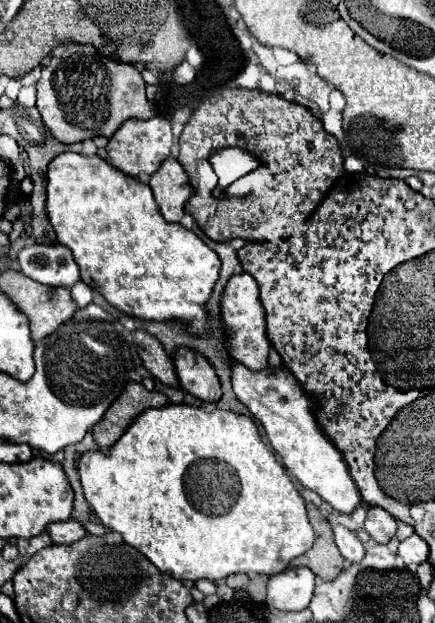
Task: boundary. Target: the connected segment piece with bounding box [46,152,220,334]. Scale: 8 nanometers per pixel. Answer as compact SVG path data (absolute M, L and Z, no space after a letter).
M76 152L56 156L56 160L48 164L46 178L46 216L54 226L58 242L74 252L82 282L90 288L98 288L106 302L128 316L142 320L180 318L190 324L192 334L208 330L210 322L206 314L206 300L218 280L220 260L216 252L212 252L192 230L162 218L148 184L122 174L100 156L88 158Z

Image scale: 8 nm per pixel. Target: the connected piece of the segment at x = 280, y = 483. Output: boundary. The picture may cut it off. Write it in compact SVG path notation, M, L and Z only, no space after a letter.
M166 404L162 408L148 408L142 414L138 414L138 418L134 418L134 422L120 436L120 440L116 444L112 444L106 452L104 450L84 452L80 458L78 470L80 470L80 480L82 480L84 494L86 494L86 502L92 506L92 510L100 518L100 522L108 530L122 534L124 542L128 542L138 552L142 552L162 574L176 576L178 580L194 582L200 578L208 578L212 582L218 582L236 572L244 572L244 574L254 572L254 574L272 576L272 574L286 570L292 558L302 556L314 544L314 532L306 518L304 500L298 494L298 490L294 488L292 480L288 478L284 466L278 464L276 456L260 440L258 428L250 416L242 416L242 414L234 414L234 412L226 412L226 410L206 412L204 408L190 406L190 404Z

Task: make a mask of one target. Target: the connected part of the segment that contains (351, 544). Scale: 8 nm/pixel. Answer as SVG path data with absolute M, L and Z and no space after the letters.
M334 526L334 540L336 540L340 554L348 562L360 562L364 558L364 548L352 530L344 526Z

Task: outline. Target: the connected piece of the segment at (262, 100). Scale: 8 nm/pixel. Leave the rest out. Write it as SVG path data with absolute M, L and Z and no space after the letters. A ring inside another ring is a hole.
M244 88L222 90L220 94L206 98L192 112L180 136L178 162L188 174L194 190L192 198L186 202L186 212L214 242L228 242L234 238L242 238L246 242L276 242L290 238L294 230L304 224L312 216L312 212L316 212L320 200L324 200L336 178L344 174L344 158L340 154L336 138L322 128L322 122L314 118L308 108L296 102L288 102L278 94ZM220 148L248 148L248 152L256 152L256 156L264 160L264 168L256 168L256 172L242 176L225 189L226 198L216 200L212 196L212 190L216 188L216 172L212 164L208 164L208 156L212 156L212 150Z

